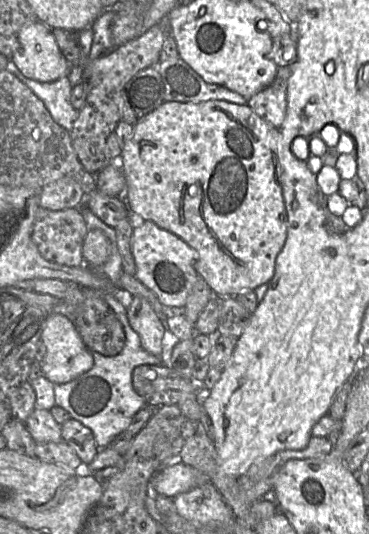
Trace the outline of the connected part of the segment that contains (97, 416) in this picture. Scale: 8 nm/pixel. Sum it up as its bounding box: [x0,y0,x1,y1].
[30,293,165,449]

